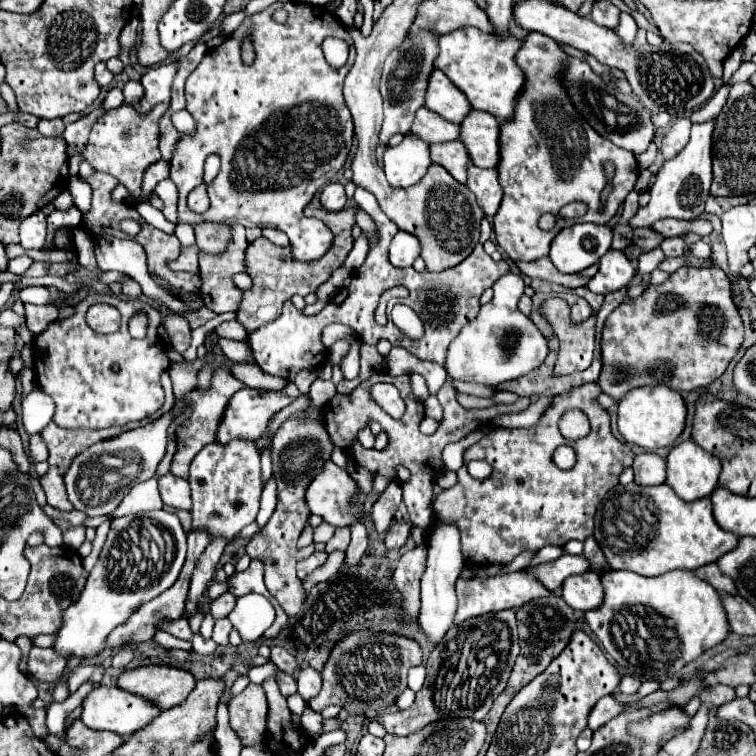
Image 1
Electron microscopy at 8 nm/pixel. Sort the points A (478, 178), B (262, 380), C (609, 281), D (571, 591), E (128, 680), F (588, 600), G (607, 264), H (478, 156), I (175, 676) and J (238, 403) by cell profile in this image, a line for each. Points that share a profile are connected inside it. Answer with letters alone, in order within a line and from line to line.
A
B
C G
D F
E I
H
J

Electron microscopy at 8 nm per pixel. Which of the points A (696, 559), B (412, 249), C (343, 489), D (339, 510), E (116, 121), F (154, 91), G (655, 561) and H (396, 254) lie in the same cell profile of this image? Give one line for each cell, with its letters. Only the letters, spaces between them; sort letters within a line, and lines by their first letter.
A G
B H
C D
E
F

